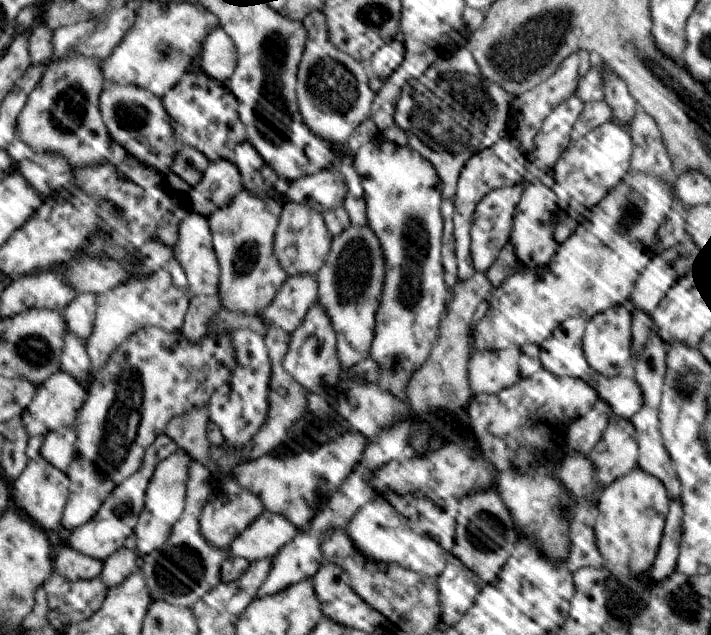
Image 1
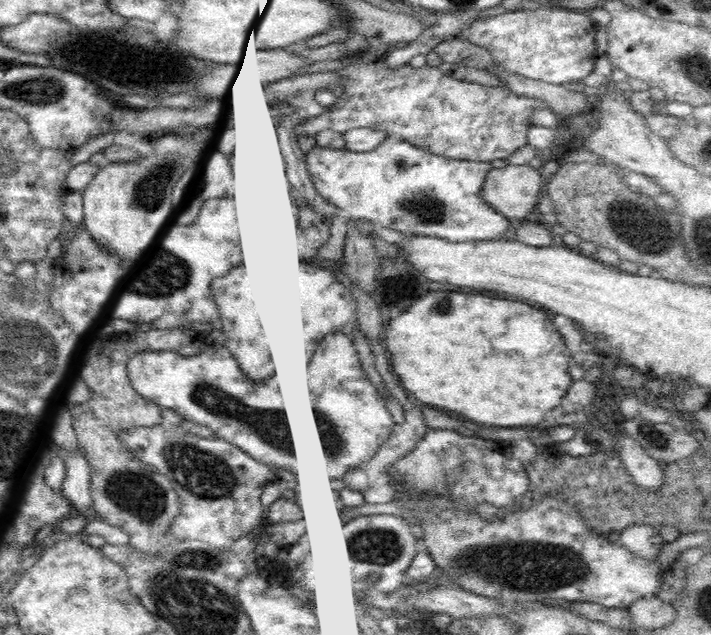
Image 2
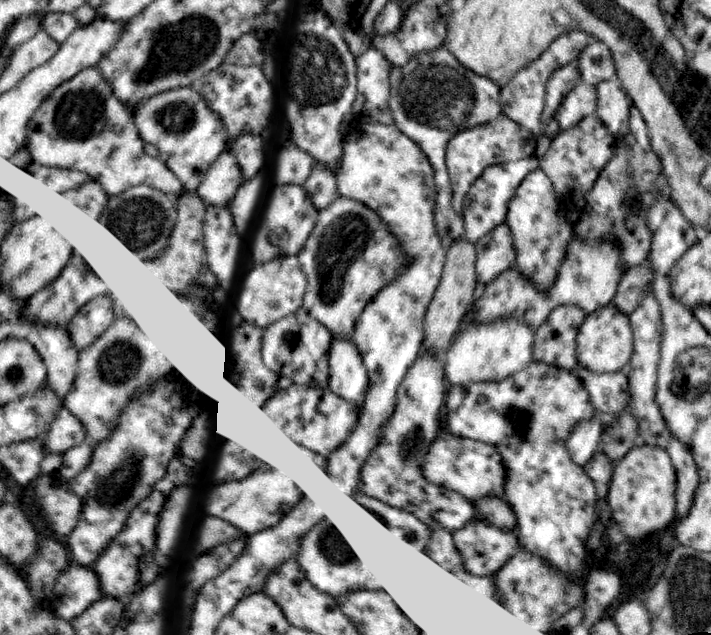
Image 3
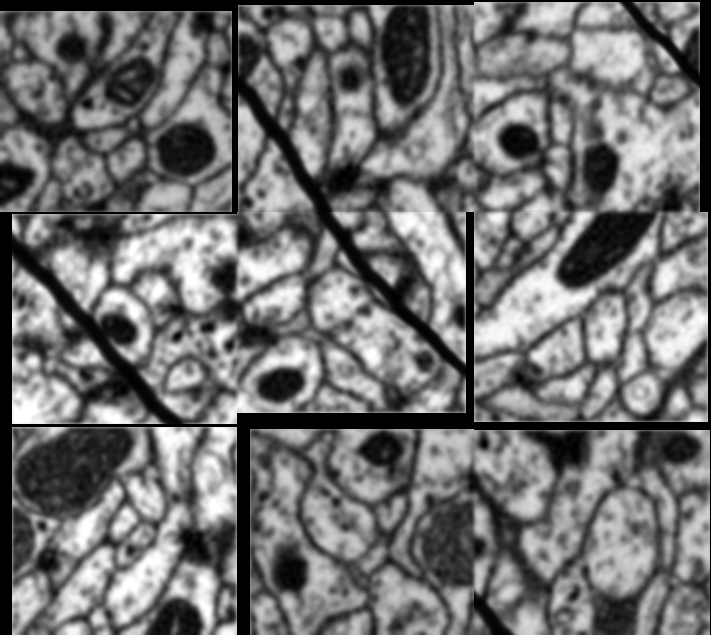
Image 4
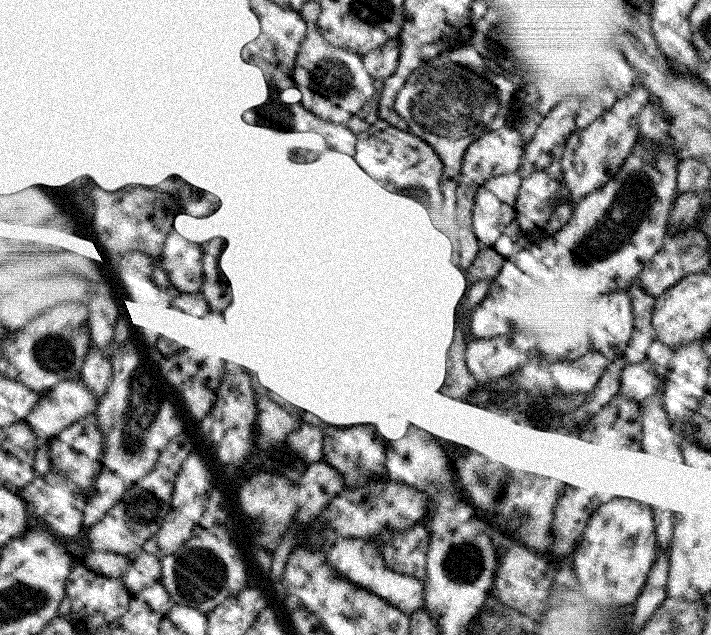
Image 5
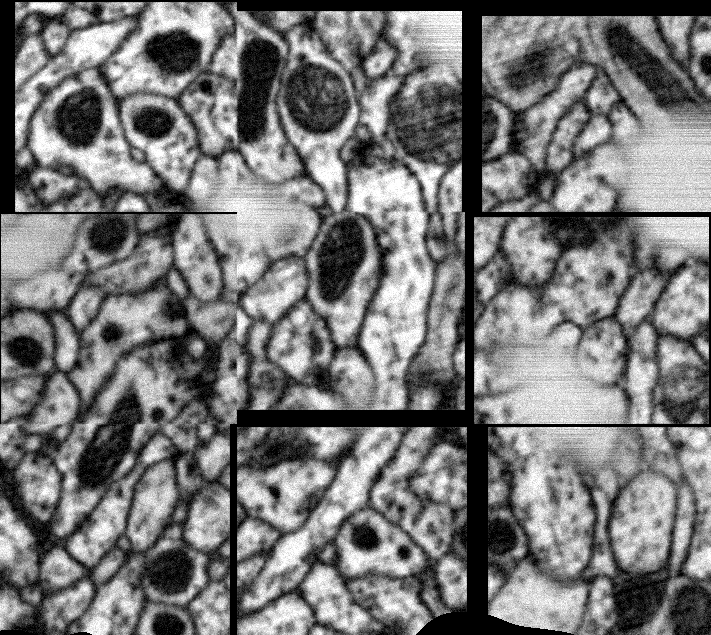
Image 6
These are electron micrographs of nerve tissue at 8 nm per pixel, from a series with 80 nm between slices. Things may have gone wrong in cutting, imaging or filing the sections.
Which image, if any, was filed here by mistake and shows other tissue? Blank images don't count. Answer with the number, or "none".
2

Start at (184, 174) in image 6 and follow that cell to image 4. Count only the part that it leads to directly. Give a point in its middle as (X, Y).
(125, 335)

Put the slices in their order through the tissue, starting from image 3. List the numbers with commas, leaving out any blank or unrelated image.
3, 6, 1, 5, 4

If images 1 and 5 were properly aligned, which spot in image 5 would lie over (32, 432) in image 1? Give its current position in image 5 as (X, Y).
(42, 437)

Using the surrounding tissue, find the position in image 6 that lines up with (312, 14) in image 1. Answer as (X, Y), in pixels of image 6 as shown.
(300, 25)

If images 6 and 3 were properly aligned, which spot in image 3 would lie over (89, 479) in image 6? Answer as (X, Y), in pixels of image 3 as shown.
(109, 499)

